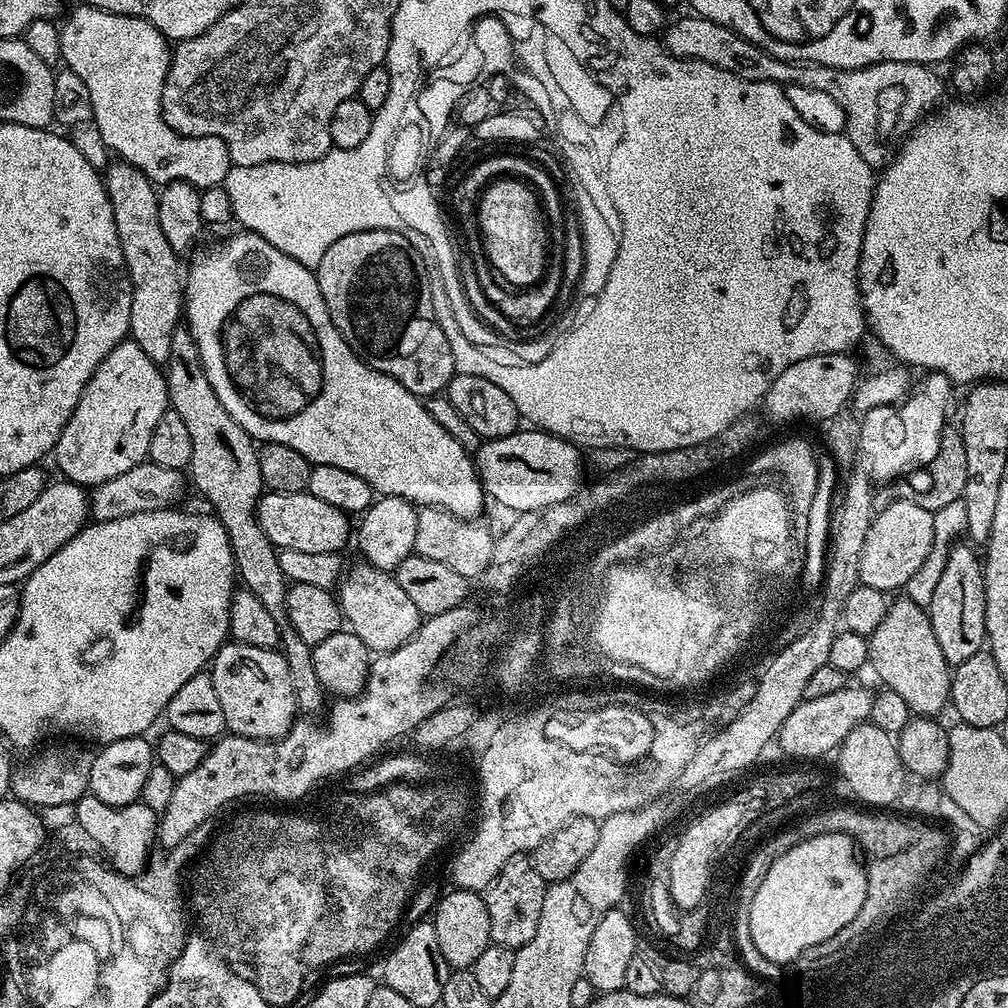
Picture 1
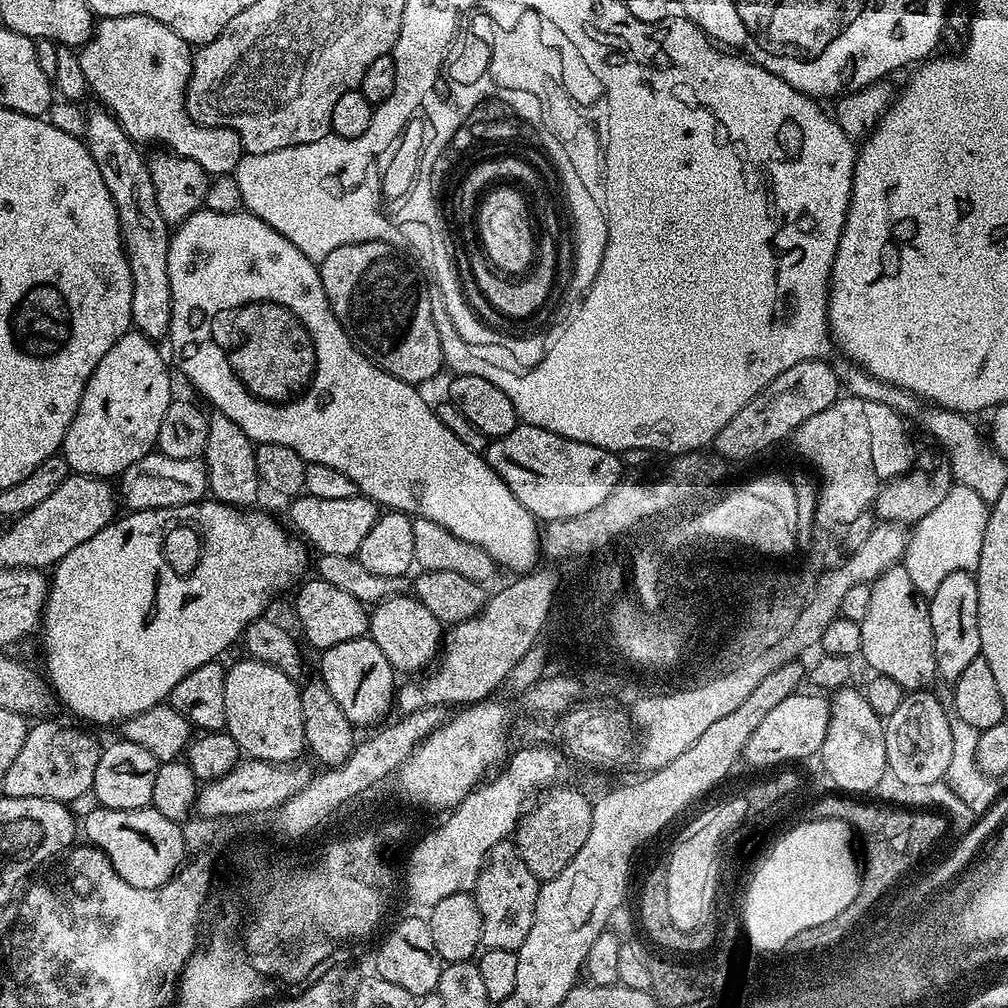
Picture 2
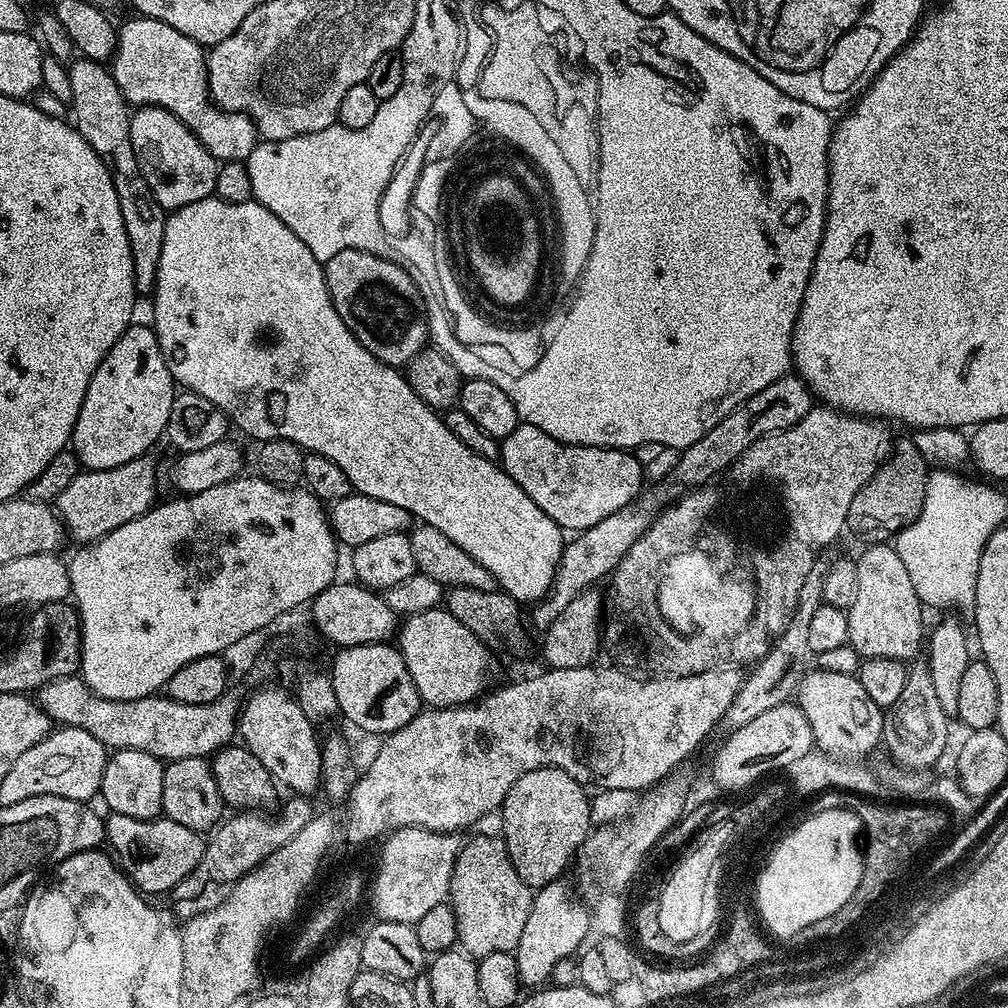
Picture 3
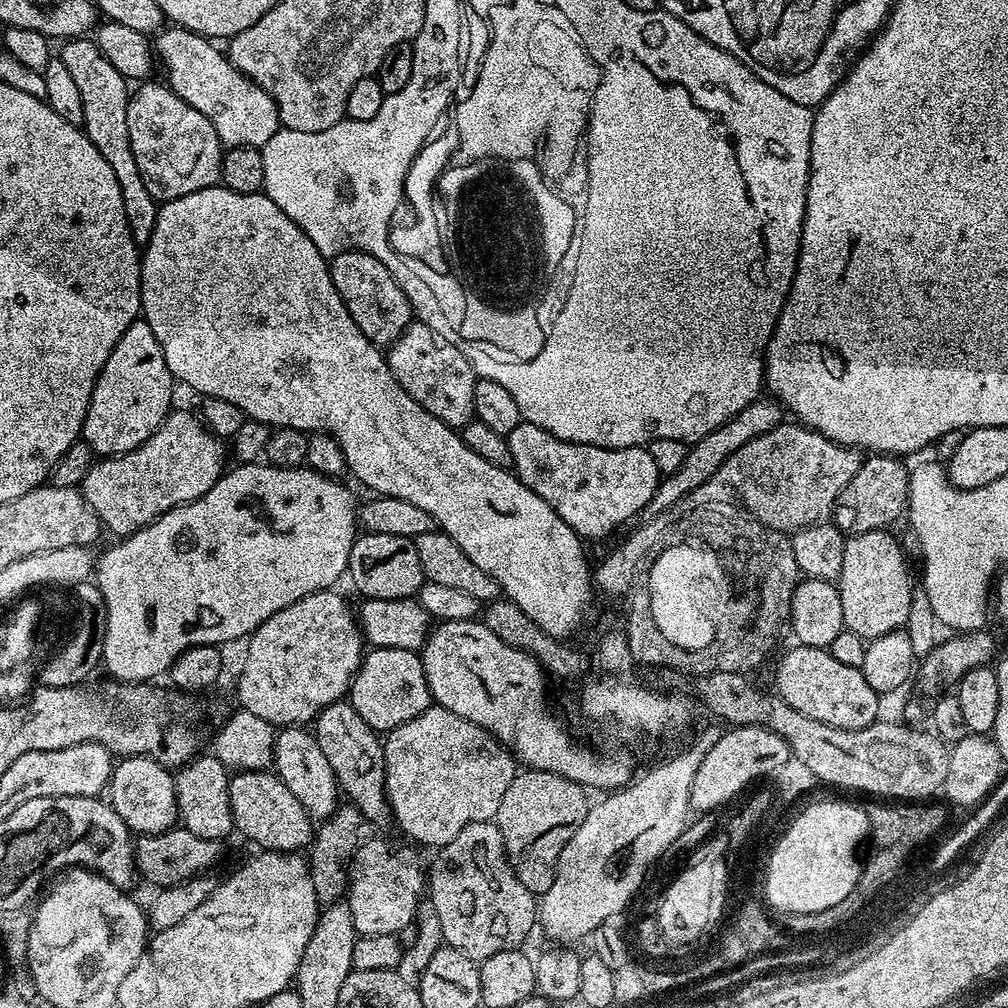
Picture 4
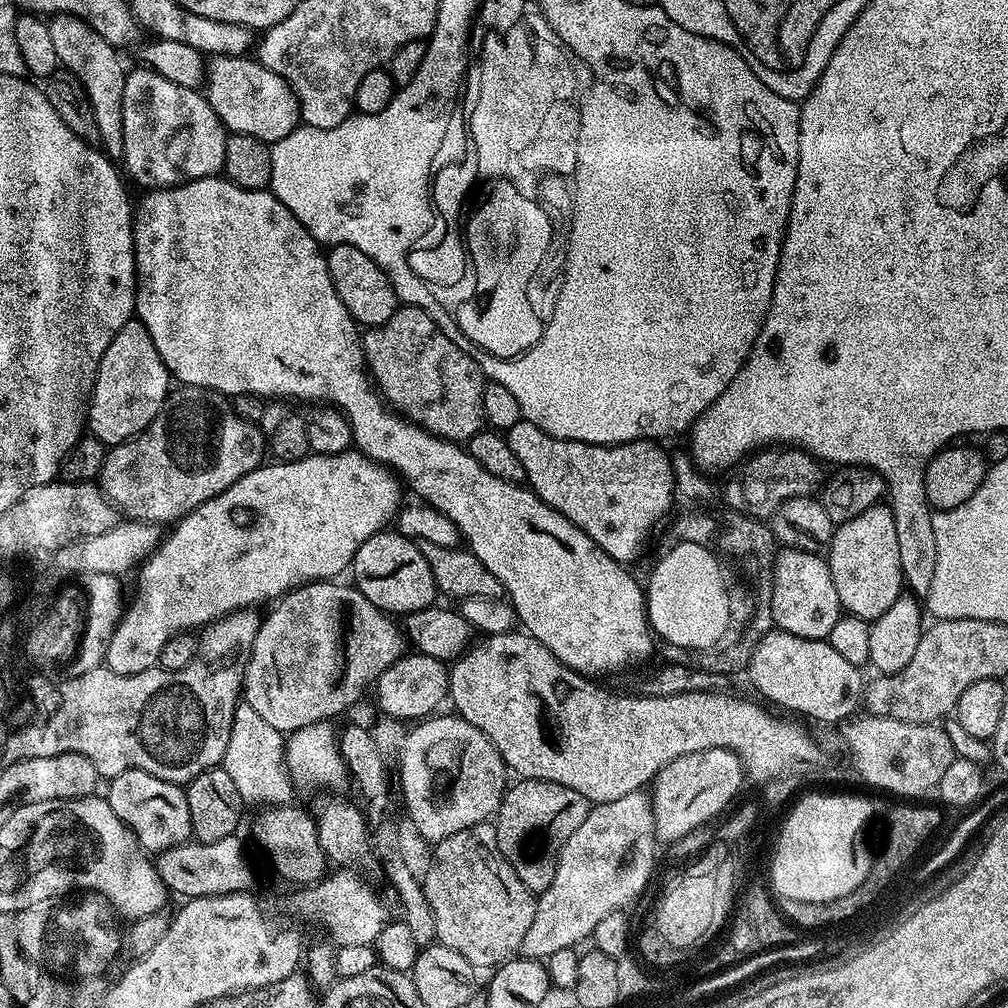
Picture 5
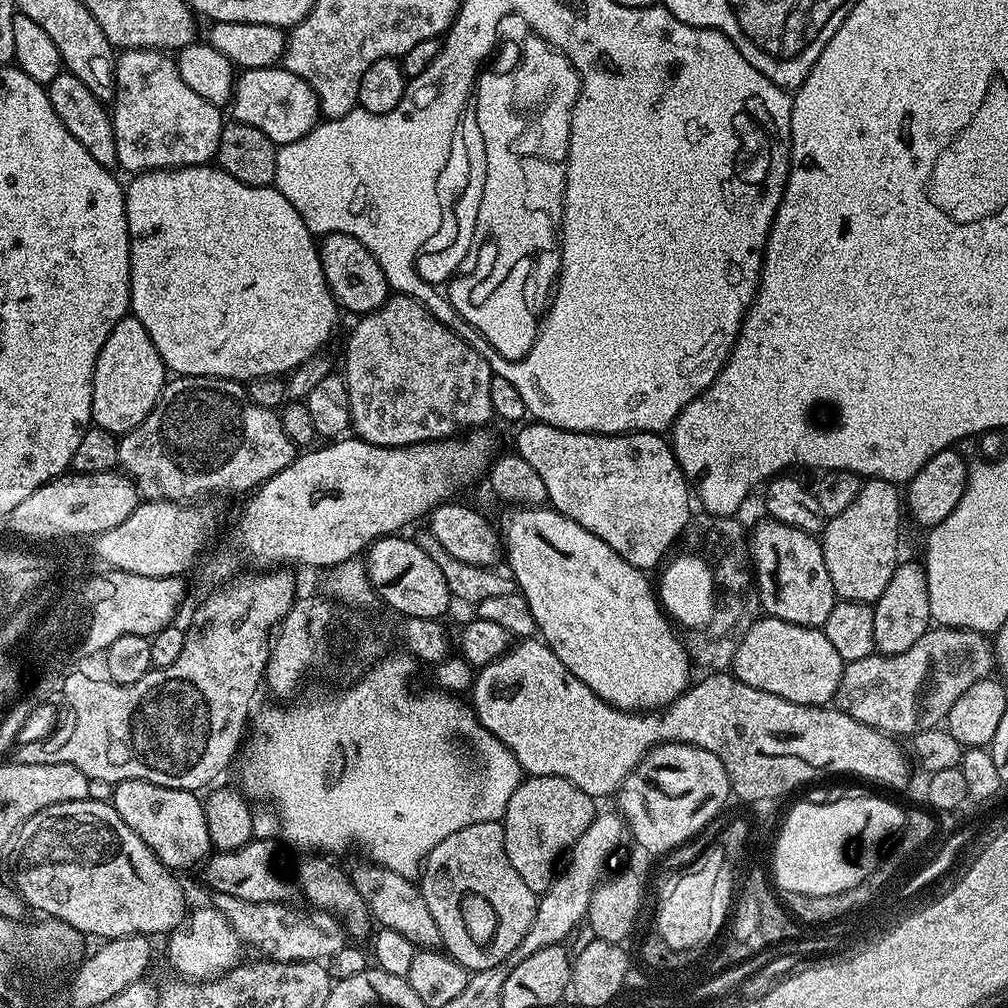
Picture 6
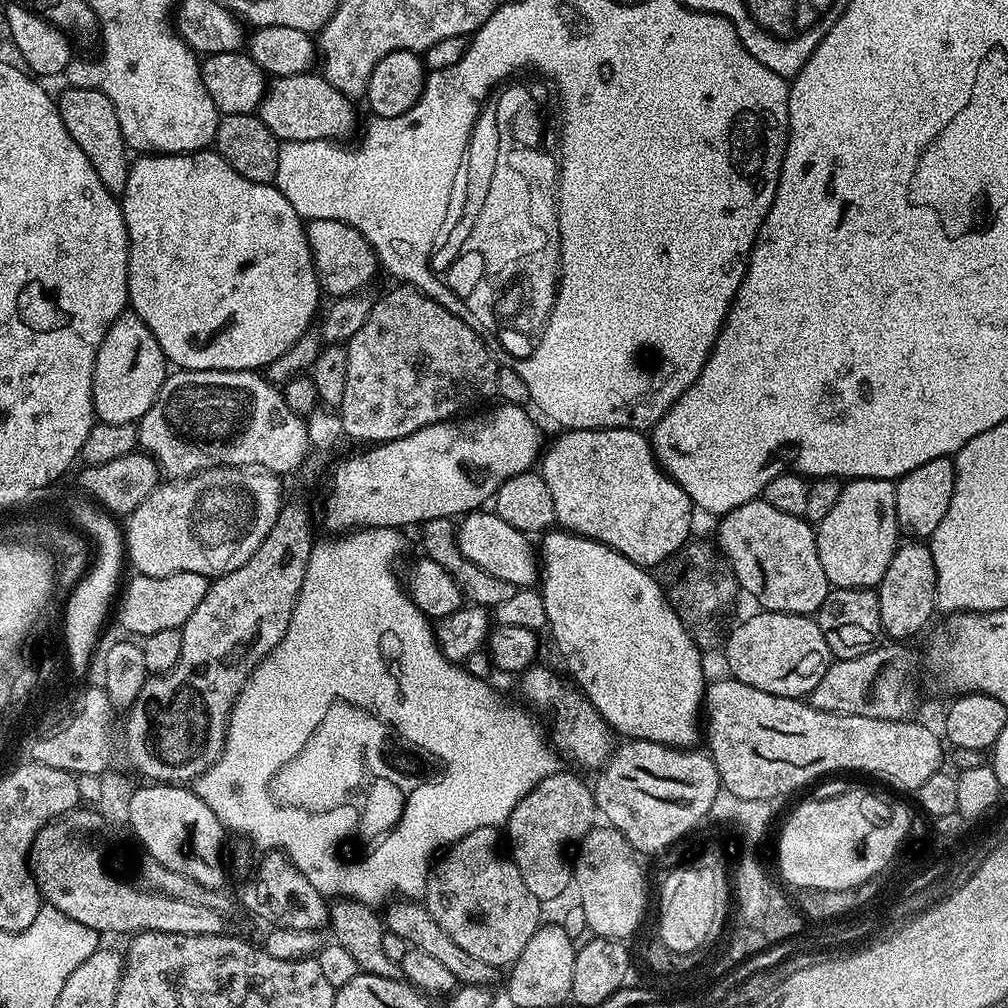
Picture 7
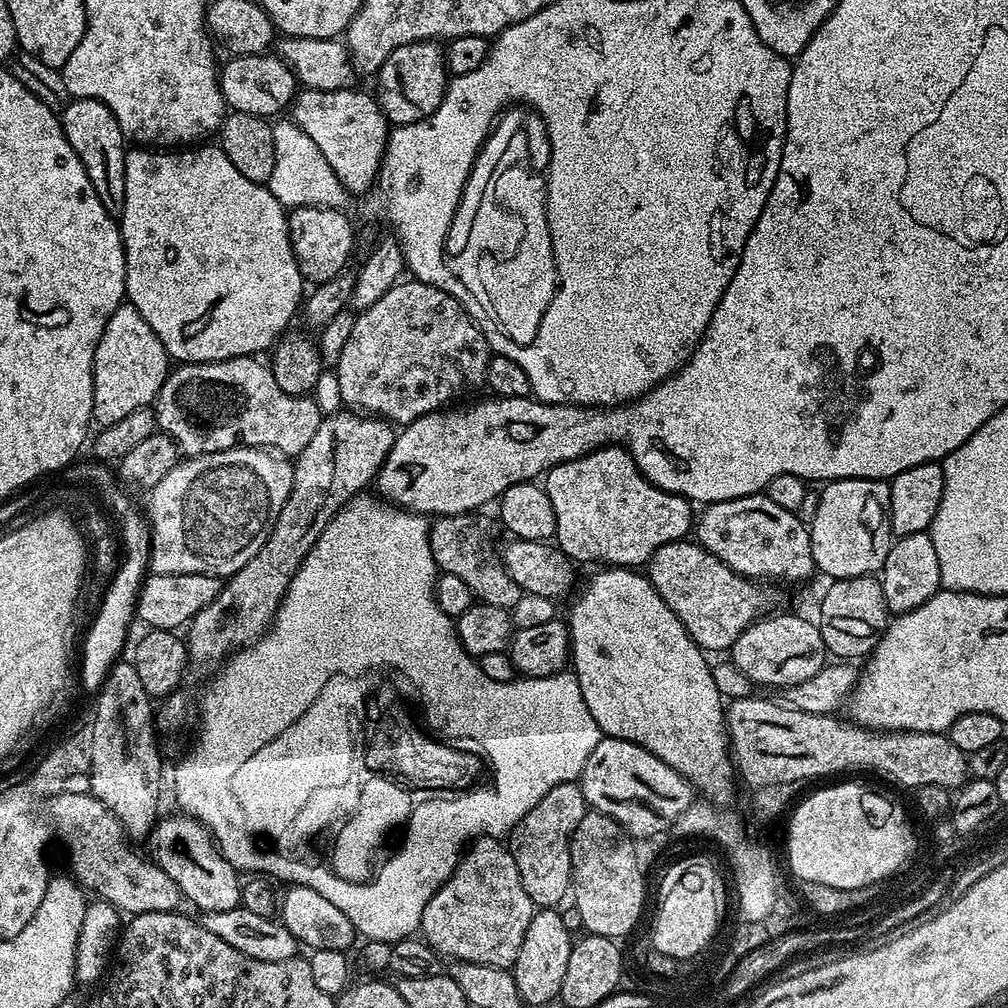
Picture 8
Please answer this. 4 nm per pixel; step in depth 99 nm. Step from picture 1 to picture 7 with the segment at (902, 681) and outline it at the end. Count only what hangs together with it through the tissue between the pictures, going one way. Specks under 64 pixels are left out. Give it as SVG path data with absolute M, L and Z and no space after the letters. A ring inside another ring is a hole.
M849 479L830 514L815 525L818 558L832 588L875 589L898 547L896 485L890 480Z

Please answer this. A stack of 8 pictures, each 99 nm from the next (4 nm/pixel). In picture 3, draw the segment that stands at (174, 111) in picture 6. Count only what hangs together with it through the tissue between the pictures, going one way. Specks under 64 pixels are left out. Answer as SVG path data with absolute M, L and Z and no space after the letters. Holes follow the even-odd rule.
M140 106L131 113L130 142L134 146L134 158L138 158L140 176L146 178L146 186L154 194L154 198L166 210L175 210L182 206L190 206L190 202L205 200L216 191L216 170L218 161L202 146L202 142L186 125L170 110Z

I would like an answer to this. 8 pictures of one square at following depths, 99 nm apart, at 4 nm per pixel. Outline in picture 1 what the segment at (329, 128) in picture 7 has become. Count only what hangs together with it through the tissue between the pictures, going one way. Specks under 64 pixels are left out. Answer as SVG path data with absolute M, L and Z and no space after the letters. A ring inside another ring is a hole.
M87 2L80 5L63 17L60 24L62 38L61 61L67 71L78 74L90 90L92 120L102 134L102 142L121 161L146 174L146 178L157 186L172 184L176 180L185 180L198 189L223 185L226 174L233 162L226 142L213 136L183 136L164 121L162 110L162 90L168 77L168 64L172 60L169 41L148 20L141 16L123 16L107 12L101 8L92 8Z

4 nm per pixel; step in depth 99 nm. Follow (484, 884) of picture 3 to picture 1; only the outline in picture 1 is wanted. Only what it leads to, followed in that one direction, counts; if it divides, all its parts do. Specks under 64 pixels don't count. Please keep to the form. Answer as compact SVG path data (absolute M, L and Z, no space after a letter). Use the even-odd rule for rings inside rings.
M527 855L515 856L502 866L498 878L489 886L484 896L486 910L490 914L490 934L492 943L507 948L518 949L538 930L538 918L542 918L542 902L546 881L534 870L531 859Z

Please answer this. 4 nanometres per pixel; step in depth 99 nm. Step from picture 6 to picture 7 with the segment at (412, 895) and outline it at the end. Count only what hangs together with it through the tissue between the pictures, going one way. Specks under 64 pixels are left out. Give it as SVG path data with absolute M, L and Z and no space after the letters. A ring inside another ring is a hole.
M408 898L393 899L383 909L383 927L389 933L404 940L408 948L417 948L422 950L422 954L432 955L440 965L446 966L446 970L450 970L450 974L454 974L457 985L494 985L496 972L498 972L497 965L482 962L482 958L474 958L474 954L466 954L466 950L462 950L462 946L458 946L458 942L454 942L454 938L450 938L450 934L446 934L446 930L442 930L442 926L438 926L436 919L428 913L427 907L423 903L416 903L420 902L413 902Z

